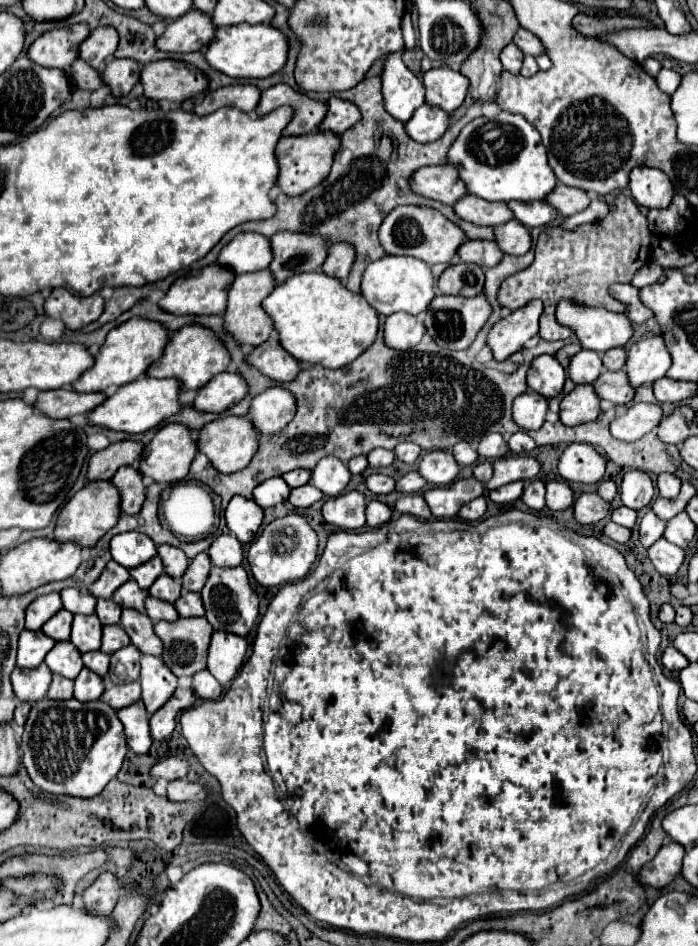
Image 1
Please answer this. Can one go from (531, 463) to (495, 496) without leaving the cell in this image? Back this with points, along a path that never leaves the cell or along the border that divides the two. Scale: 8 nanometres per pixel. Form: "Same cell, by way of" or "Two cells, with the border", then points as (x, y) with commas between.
Two cells, with the border (486, 492), (497, 490), (498, 488), (504, 487), (506, 484), (511, 484), (512, 482), (517, 482), (518, 480), (526, 482)

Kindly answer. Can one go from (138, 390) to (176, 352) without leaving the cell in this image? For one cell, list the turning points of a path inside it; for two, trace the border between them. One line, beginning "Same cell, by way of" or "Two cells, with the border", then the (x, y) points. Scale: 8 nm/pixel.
Two cells, with the border (147, 373), (150, 376), (153, 376), (154, 378), (178, 379), (181, 382), (183, 391)

